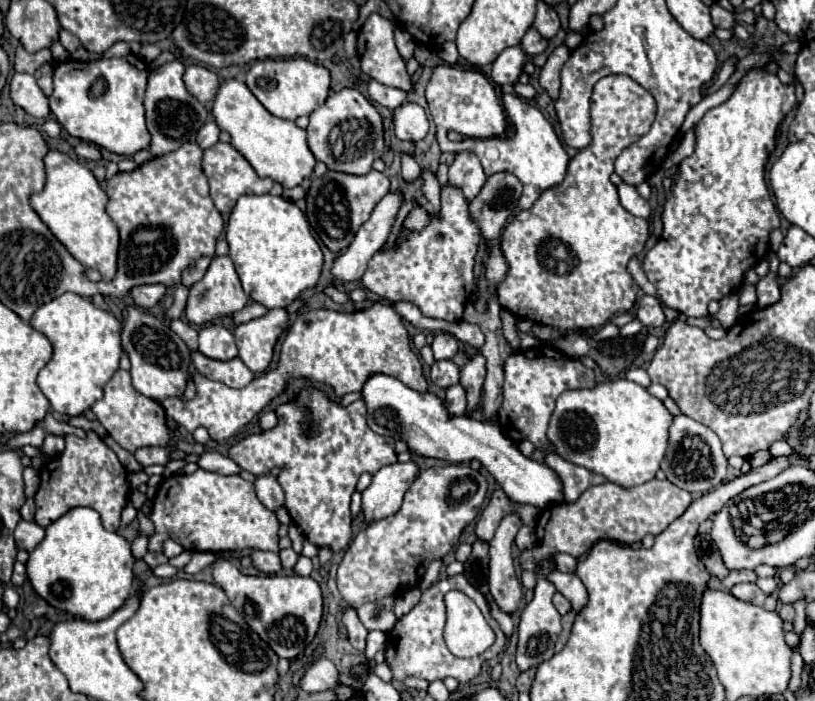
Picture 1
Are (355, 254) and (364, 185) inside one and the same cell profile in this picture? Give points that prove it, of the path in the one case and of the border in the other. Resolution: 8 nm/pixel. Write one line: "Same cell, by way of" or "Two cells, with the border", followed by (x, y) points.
Two cells, with the border (339, 254), (352, 244), (360, 227), (370, 218), (375, 204), (390, 189)

